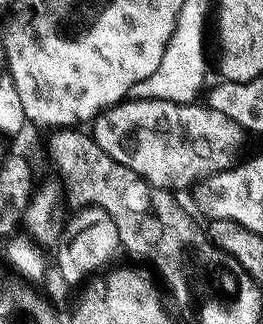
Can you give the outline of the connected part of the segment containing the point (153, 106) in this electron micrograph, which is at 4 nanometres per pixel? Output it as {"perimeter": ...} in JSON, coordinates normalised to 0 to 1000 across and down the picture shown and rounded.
{"perimeter":[[[479,302],[441,318],[433,330],[380,343],[346,380],[346,420],[369,438],[376,460],[407,472],[456,509],[475,509],[502,531],[544,546],[582,577],[719,577],[821,534],[863,528],[890,512],[901,463],[916,438],[939,426],[935,407],[878,361],[848,361],[848,349],[821,343],[802,324],[760,330],[760,315],[669,318],[616,306],[513,306]]]}

